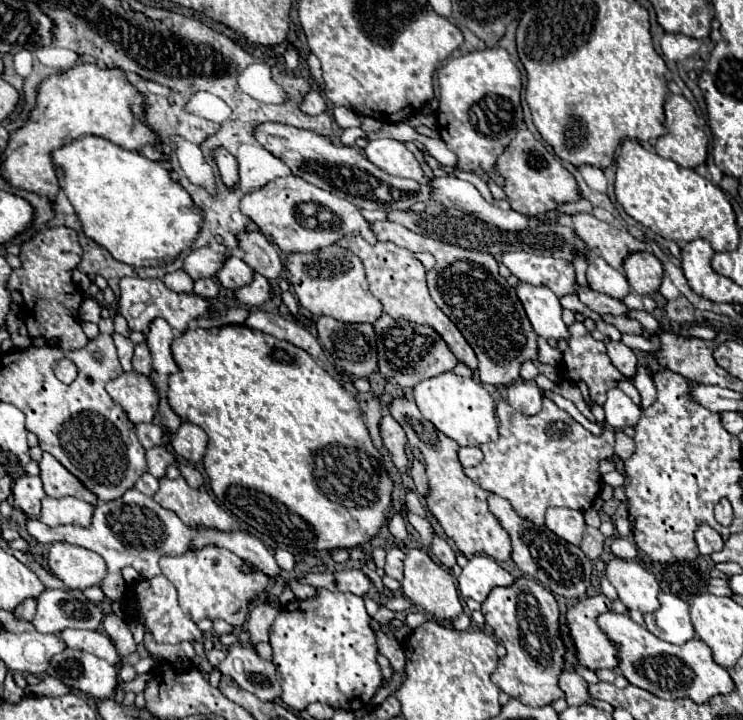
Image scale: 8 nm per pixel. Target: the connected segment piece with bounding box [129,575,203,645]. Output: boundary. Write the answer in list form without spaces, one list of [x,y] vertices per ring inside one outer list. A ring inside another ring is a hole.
[[[157,575],[153,579],[137,581],[137,601],[129,601],[129,615],[137,617],[137,623],[153,633],[157,643],[181,643],[181,641],[203,641],[203,633],[197,625],[181,611],[177,601],[177,589],[165,575]]]

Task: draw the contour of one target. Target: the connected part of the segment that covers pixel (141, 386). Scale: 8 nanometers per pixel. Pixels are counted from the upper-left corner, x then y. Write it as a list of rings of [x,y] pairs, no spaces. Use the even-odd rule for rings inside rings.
[[[135,371],[123,373],[117,379],[107,383],[107,393],[111,399],[123,407],[131,423],[151,423],[157,413],[159,397],[149,377],[143,377]]]

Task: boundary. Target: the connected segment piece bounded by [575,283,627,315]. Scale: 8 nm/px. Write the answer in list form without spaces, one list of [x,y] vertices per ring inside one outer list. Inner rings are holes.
[[[575,283],[575,293],[577,293],[579,301],[585,303],[591,311],[611,313],[611,315],[625,315],[627,313],[627,307],[619,299],[613,299],[613,297],[609,297],[605,293],[597,293],[589,285]]]

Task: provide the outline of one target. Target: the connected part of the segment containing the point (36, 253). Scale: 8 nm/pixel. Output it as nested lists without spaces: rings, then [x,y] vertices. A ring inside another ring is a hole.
[[[47,227],[21,245],[19,259],[23,267],[11,273],[7,279],[7,289],[23,295],[23,319],[27,331],[45,339],[59,339],[59,347],[65,351],[85,347],[89,339],[79,323],[79,305],[83,303],[83,297],[71,279],[73,269],[81,263],[77,231],[71,227]]]

